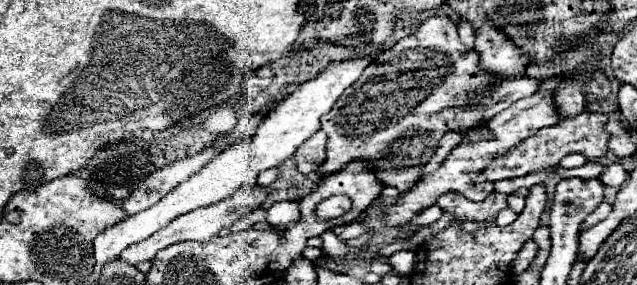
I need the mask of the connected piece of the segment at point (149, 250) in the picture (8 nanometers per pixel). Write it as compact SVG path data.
M241 187L233 197L227 197L219 203L213 203L211 207L203 207L199 211L189 211L187 215L181 215L179 219L173 219L167 227L159 229L155 235L151 235L149 239L141 241L141 243L135 243L131 247L127 247L123 251L123 255L119 257L121 261L129 263L129 265L137 265L141 261L151 261L155 257L157 251L173 245L173 243L179 243L179 241L207 241L211 239L213 235L217 235L223 227L231 227L239 217L251 213L255 207L259 207L265 197L267 197L269 189L263 189L263 187Z

